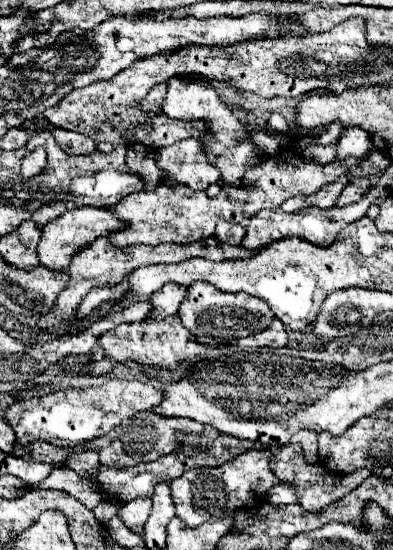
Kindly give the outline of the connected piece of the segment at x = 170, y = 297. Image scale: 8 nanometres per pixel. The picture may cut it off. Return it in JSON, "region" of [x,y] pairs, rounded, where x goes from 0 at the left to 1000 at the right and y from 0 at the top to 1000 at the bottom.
{"region":[[[422,516],[412,520],[402,531],[392,531],[382,538],[382,553],[387,553],[387,567],[377,578],[427,578],[443,575],[453,567],[453,553],[458,545],[473,538],[473,524],[453,524],[448,516]]]}

